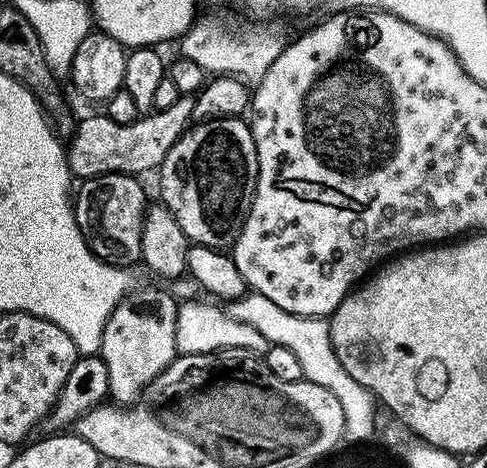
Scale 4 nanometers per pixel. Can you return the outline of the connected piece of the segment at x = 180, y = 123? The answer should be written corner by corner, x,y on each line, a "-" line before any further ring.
181,94
174,106
166,106
161,112
153,110
129,124
114,122
107,114
81,119
66,144
69,173
79,178
115,172
134,177
139,177
140,172
155,173
166,154
170,154
170,146
193,123
195,101
195,95

